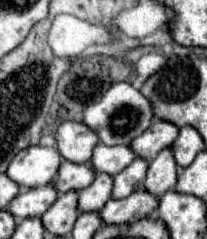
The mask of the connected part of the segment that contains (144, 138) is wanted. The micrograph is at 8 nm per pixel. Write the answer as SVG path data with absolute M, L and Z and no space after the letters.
M154 120L142 136L134 138L130 148L134 150L136 156L144 158L146 162L152 162L160 150L172 146L176 136L178 136L178 128L174 124L164 120Z

